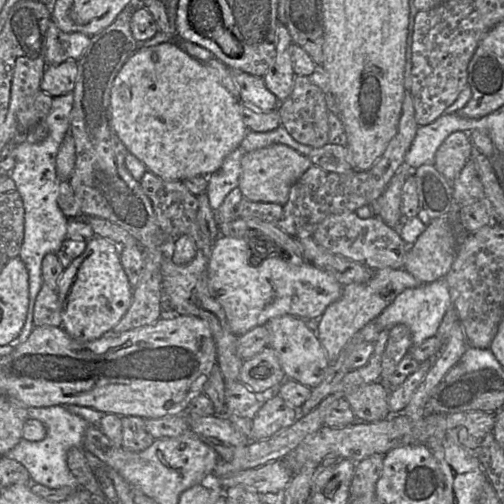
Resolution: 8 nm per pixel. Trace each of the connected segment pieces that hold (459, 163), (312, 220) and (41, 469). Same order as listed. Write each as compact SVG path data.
M455 131L436 151L434 166L449 182L452 182L470 159L472 147L473 143L468 133Z
M406 90L397 133L369 170L353 170L350 173L339 174L328 172L313 164L292 185L286 203L253 202L243 196L240 203L240 217L258 218L272 223L297 239L312 235L319 223L328 215L355 212L362 206L370 205L382 195L392 177L405 164L405 155L415 138L418 127L415 120L413 96L411 91Z
M54 405L49 407L28 407L29 419L37 419L46 429L46 437L41 441L28 441L22 438L19 443L6 453L6 456L18 461L28 470L31 483L41 484L49 488L78 486L78 481L67 466L67 452L72 447L84 450L91 469L103 467L108 476L121 476L116 470L84 448L84 435L90 425L98 425L105 413L90 407L79 405Z

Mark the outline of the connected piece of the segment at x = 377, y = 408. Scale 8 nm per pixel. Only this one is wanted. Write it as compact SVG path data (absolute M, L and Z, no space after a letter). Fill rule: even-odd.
M379 382L358 386L345 398L359 421L377 422L389 414L387 391Z

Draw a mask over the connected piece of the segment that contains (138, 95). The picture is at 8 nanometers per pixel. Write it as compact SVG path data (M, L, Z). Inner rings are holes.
M174 41L151 47L138 47L116 75L110 96L111 125L129 153L144 163L147 170L168 181L183 181L195 176L209 176L217 171L225 157L234 151L248 132L241 114L241 100L234 97L204 63L191 57Z

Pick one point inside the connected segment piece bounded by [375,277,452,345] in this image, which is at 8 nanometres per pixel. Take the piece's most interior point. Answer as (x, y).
(422, 308)

